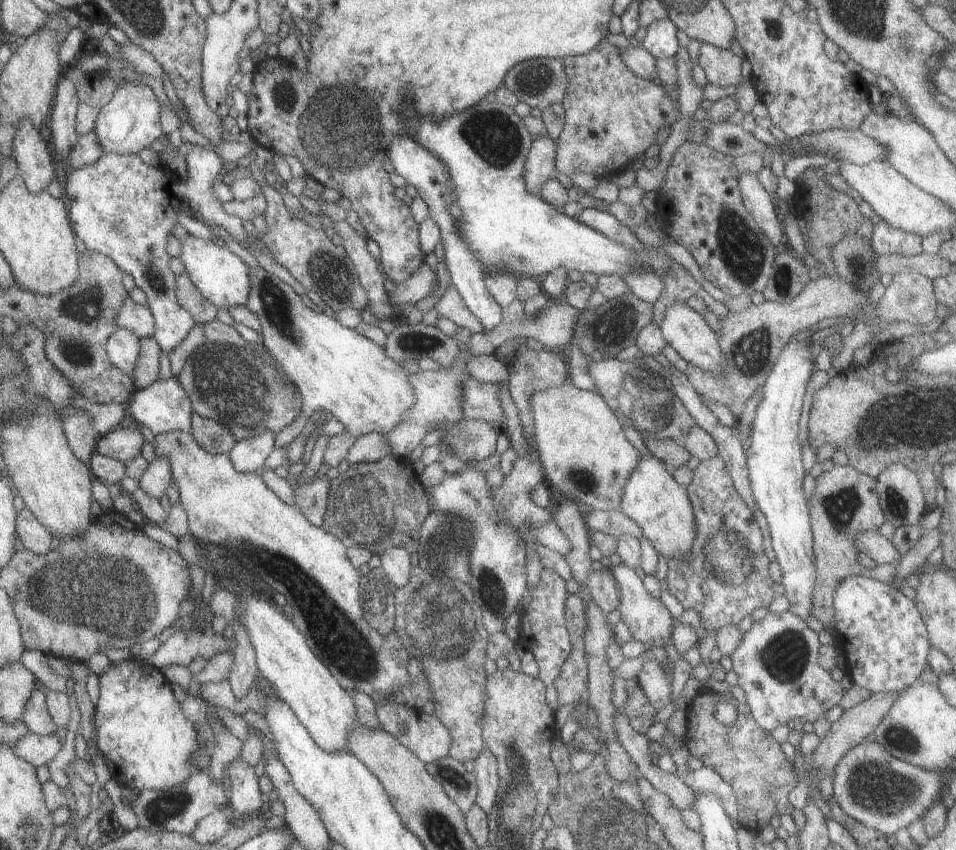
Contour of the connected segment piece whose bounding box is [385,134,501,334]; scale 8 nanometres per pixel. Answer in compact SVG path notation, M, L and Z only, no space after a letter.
M399 134L393 136L391 142L385 148L385 158L391 162L391 168L395 174L399 174L407 186L411 184L417 190L417 198L421 198L427 208L429 208L429 216L437 222L437 228L441 230L441 242L443 242L443 250L445 250L445 266L449 272L449 280L455 286L455 290L459 292L465 308L477 318L477 322L483 328L483 334L487 334L489 330L493 330L497 324L501 324L501 306L493 300L493 296L487 292L485 286L485 274L483 274L483 266L479 264L477 258L473 258L473 254L469 254L469 248L463 244L459 230L457 230L457 222L455 218L451 218L445 210L445 206L449 202L453 202L453 188L449 184L449 176L447 170L443 166L441 160L437 160L431 152L427 152L425 148L417 146L411 138Z

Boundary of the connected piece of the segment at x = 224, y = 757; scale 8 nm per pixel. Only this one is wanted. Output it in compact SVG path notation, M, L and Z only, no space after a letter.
M211 720L213 732L215 732L215 748L211 752L211 760L209 760L209 776L215 782L221 782L221 772L223 768L227 768L241 752L243 742L239 742L229 730L225 730L223 724L219 724L217 720Z

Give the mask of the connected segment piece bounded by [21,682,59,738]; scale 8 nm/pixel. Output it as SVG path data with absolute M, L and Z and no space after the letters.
M35 682L35 688L33 688L31 696L27 698L27 704L23 706L21 722L27 726L29 734L37 734L39 738L59 734L57 726L53 724L47 708L45 708L45 688L39 682Z

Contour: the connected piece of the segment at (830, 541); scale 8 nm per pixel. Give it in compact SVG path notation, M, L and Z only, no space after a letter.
M833 466L821 472L815 480L815 490L807 502L809 524L813 534L813 562L815 562L815 586L811 592L811 618L819 620L825 630L833 630L833 594L835 588L849 576L865 576L871 580L887 580L893 574L891 568L865 568L859 562L859 550L855 546L855 536L863 532L877 532L885 522L879 508L879 496L875 492L875 480L857 472L853 466Z

